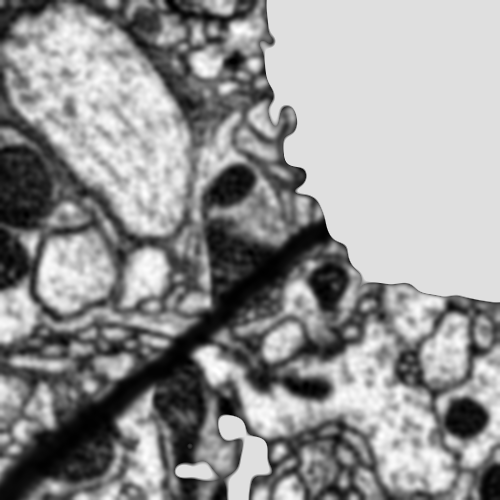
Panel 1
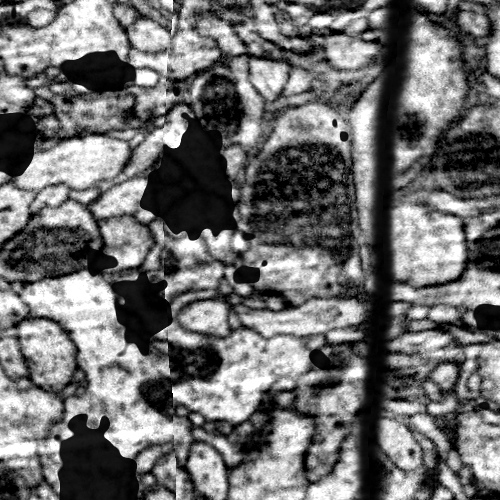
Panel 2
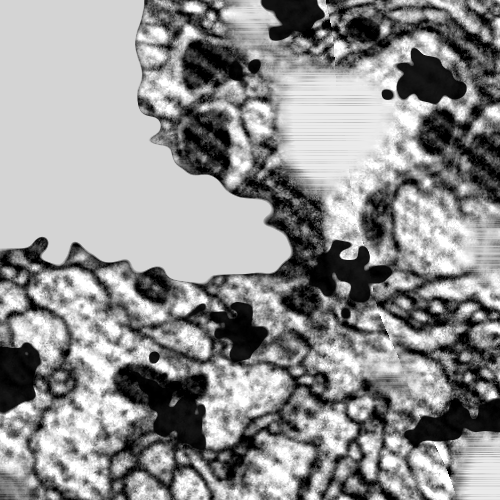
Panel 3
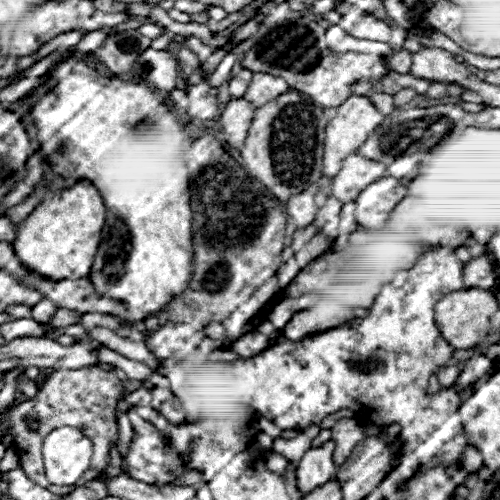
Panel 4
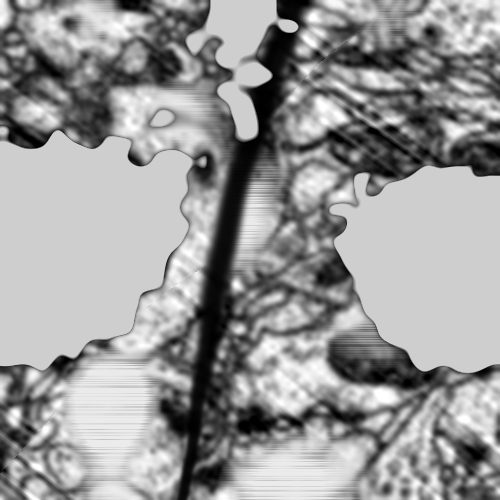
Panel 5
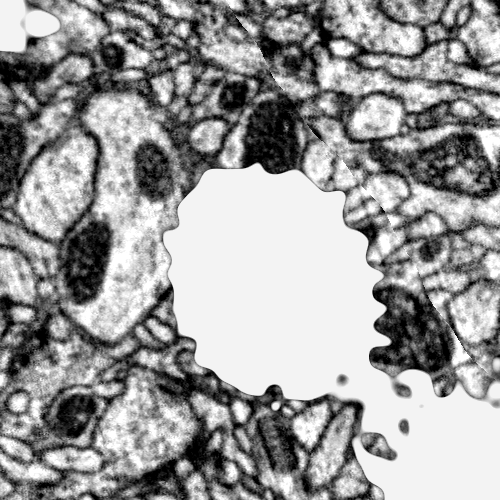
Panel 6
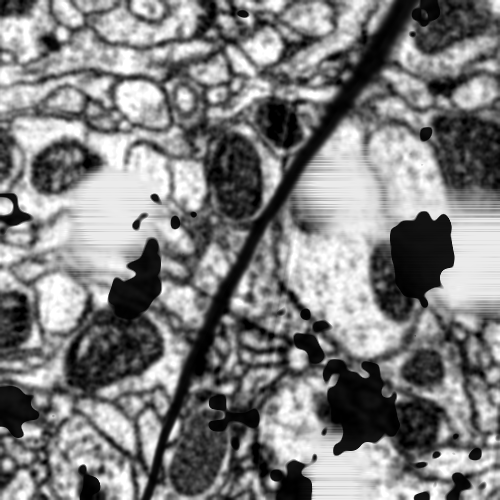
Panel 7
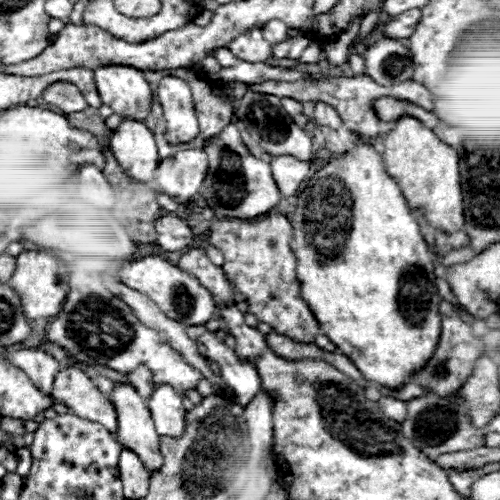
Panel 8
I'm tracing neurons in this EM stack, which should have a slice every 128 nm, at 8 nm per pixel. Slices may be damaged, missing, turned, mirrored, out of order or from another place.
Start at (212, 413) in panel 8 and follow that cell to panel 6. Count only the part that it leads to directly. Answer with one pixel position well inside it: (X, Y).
(280, 463)

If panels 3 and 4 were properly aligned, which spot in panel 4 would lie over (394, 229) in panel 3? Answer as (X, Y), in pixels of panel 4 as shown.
(101, 243)

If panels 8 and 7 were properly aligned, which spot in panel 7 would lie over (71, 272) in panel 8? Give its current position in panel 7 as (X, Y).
(93, 283)

